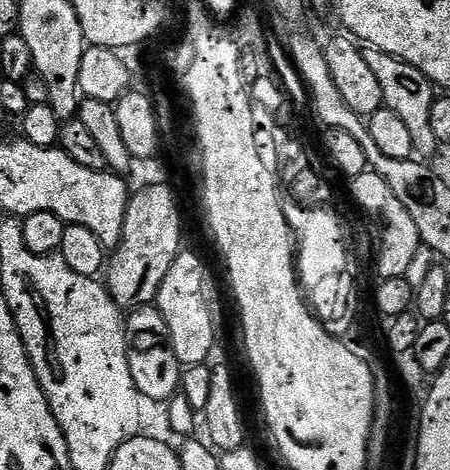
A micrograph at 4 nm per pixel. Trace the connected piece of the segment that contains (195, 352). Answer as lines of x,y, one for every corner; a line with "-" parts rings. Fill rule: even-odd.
187,249
180,250
161,285
157,306
163,315
169,346
177,361
184,368
206,364
215,347
215,319
207,304
207,267
201,256

